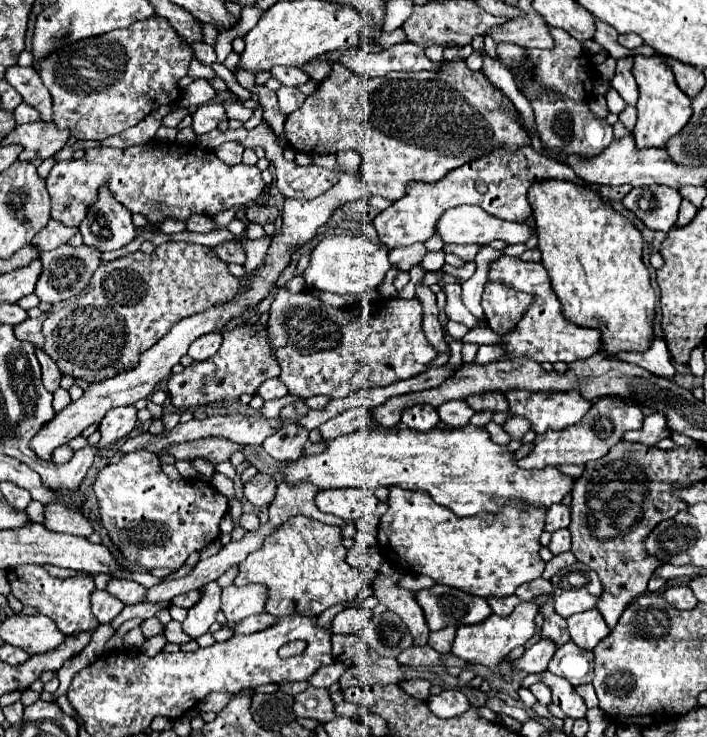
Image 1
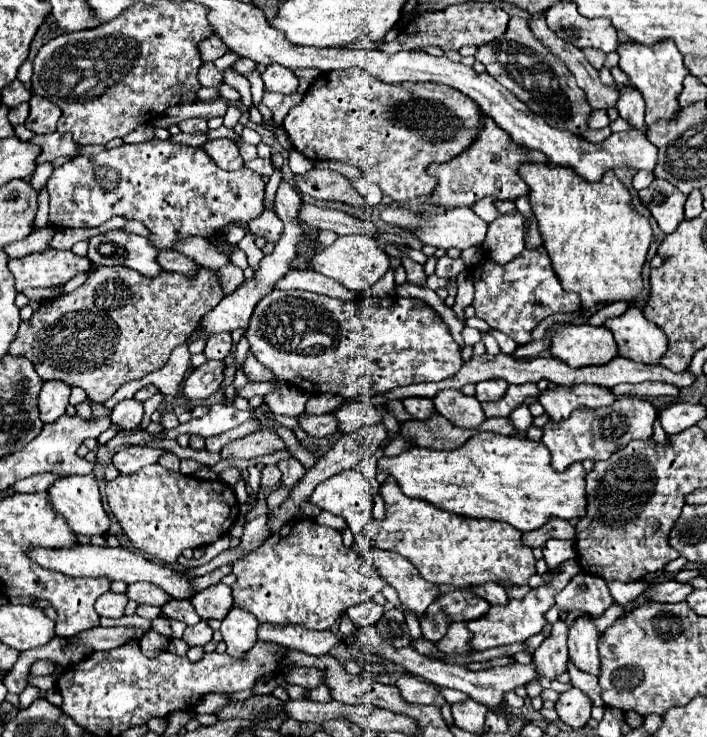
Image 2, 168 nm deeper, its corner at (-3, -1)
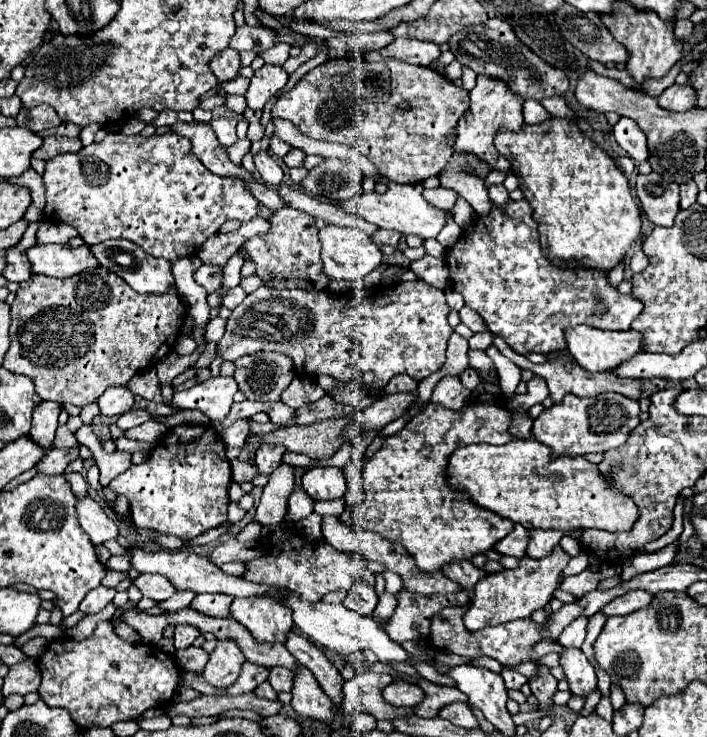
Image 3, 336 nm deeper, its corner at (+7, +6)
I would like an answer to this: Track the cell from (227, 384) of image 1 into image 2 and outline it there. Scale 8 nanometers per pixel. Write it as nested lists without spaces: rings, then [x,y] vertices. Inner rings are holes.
[[[216,360],[216,362],[206,362],[200,368],[194,368],[182,386],[182,394],[186,400],[204,400],[208,396],[212,396],[224,380],[224,362]]]

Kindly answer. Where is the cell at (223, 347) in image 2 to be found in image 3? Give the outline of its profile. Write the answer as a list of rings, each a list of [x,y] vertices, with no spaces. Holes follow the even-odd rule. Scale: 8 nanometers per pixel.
[[[214,317],[214,319],[210,321],[208,329],[206,329],[206,339],[208,339],[210,343],[218,343],[218,341],[222,339],[222,335],[224,335],[224,327],[226,327],[226,319]]]

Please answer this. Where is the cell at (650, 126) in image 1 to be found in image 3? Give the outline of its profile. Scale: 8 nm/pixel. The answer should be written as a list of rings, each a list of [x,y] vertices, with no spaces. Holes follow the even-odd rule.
[[[616,1],[610,13],[602,15],[604,25],[630,51],[630,61],[626,63],[628,73],[634,77],[636,83],[642,83],[648,77],[660,79],[668,75],[668,71],[680,61],[682,57],[682,41],[674,35],[674,21],[662,21],[656,13],[648,9],[636,9],[624,1]]]

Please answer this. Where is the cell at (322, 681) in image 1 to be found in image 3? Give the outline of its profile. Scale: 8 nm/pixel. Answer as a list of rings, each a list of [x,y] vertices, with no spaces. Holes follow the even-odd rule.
[[[272,667],[270,669],[270,677],[268,677],[268,683],[272,685],[274,691],[290,691],[292,689],[292,671],[286,669],[286,667]]]

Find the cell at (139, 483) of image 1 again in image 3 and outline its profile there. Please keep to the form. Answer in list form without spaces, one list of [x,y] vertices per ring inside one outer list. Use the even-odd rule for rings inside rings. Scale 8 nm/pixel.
[[[176,425],[164,435],[154,451],[146,457],[144,463],[132,465],[122,475],[118,475],[110,489],[116,495],[126,495],[130,501],[130,519],[136,527],[148,527],[164,535],[176,535],[180,539],[192,539],[202,535],[204,531],[224,525],[228,521],[228,487],[232,483],[232,467],[226,459],[226,445],[220,435],[210,425]]]

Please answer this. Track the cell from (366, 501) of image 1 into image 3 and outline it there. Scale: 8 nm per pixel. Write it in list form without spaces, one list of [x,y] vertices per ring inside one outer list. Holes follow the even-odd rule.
[[[310,467],[302,475],[302,489],[314,499],[342,499],[348,491],[344,471],[338,467]]]

